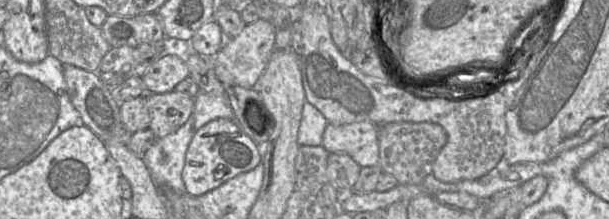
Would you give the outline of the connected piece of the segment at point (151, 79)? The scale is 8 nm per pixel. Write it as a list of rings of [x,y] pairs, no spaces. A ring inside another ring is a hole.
[[[164,53],[142,77],[147,93],[167,93],[189,76],[184,59],[176,53]]]

